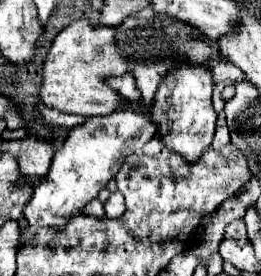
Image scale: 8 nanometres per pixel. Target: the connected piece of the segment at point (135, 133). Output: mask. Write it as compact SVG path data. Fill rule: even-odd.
M131 73L111 77L107 83L113 91L121 91L121 97L129 101L131 107L121 107L105 117L87 117L83 125L77 125L69 131L63 145L55 151L45 181L35 187L31 201L25 205L23 213L31 225L21 231L21 243L33 239L41 227L53 227L61 231L67 225L69 217L73 213L83 211L83 207L99 195L99 191L109 183L109 179L117 175L123 161L155 137L157 125L149 121L149 113L137 113L133 109L141 105L141 93L137 91Z

